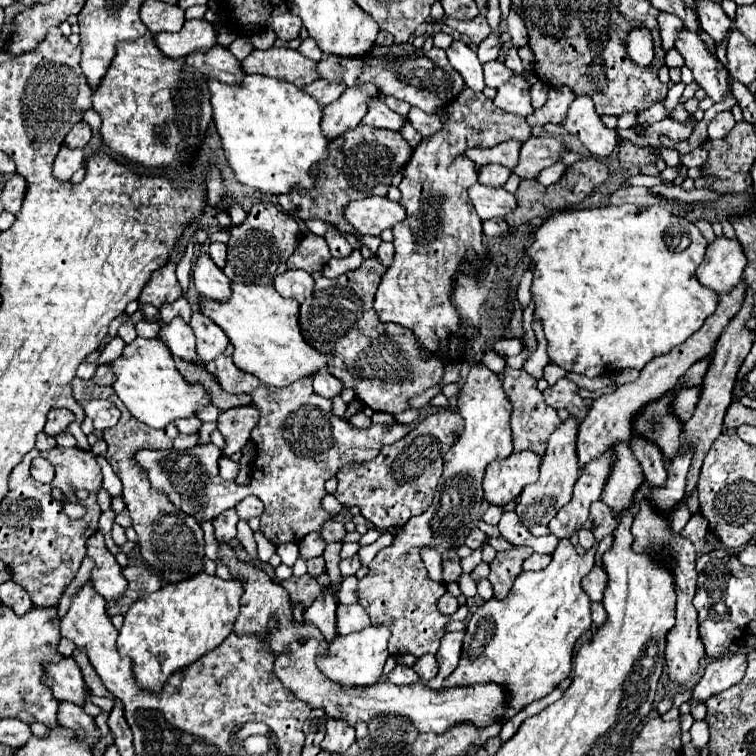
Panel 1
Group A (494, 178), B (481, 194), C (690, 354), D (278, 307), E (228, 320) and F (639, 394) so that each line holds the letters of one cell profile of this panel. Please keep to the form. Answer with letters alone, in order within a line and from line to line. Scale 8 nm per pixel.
A
B
C F
D E

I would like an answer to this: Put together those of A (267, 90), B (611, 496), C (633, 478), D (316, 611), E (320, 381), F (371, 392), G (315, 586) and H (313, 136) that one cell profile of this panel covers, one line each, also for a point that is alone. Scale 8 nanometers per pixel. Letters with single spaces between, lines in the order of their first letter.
A H
B C
D
E
F
G

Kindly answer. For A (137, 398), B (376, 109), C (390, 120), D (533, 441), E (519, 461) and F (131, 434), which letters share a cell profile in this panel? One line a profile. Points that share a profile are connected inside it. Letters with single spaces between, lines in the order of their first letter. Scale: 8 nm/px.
A
B C
D
E
F

